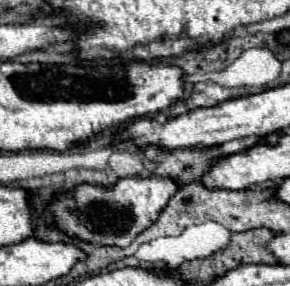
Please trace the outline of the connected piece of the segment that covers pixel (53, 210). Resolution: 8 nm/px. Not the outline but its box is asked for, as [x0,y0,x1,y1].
[44,178,176,246]

